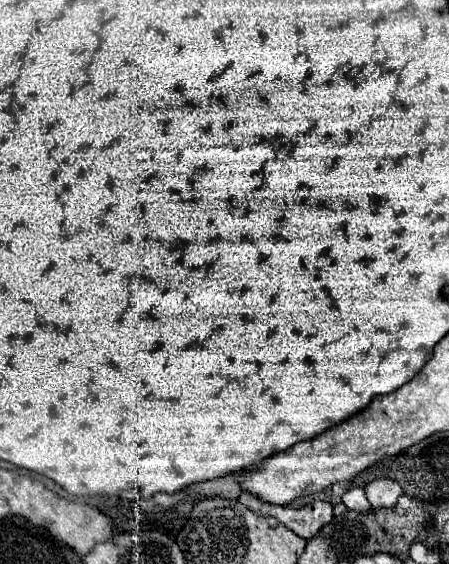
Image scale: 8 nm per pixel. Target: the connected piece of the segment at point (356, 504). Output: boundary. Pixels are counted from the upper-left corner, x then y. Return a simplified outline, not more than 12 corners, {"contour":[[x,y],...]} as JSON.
{"contour":[[363,488],[343,494],[343,504],[349,510],[371,514],[373,506],[365,498]]}

